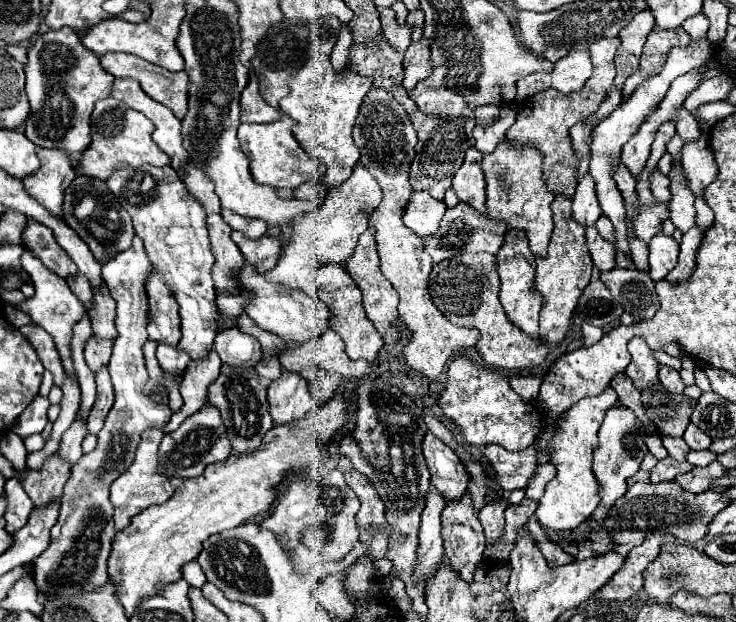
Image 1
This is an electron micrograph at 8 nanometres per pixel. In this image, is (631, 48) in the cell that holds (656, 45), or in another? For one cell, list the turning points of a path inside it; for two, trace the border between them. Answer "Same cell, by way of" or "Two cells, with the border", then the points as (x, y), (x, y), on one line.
Two cells, with the border (622, 89), (627, 78), (637, 71), (645, 42), (656, 25)

